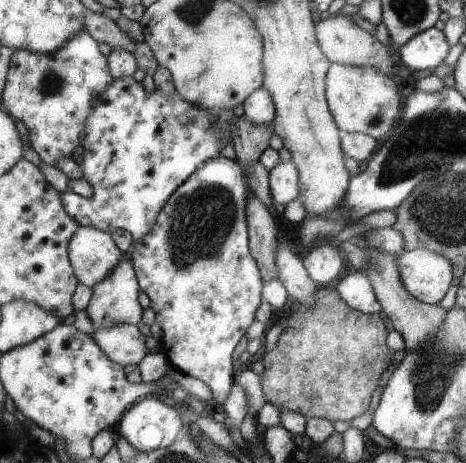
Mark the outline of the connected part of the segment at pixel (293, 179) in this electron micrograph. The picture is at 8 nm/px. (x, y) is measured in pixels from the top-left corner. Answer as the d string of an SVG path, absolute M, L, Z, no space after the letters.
M281 161L269 171L270 193L274 207L286 205L301 194L301 177L296 163Z

